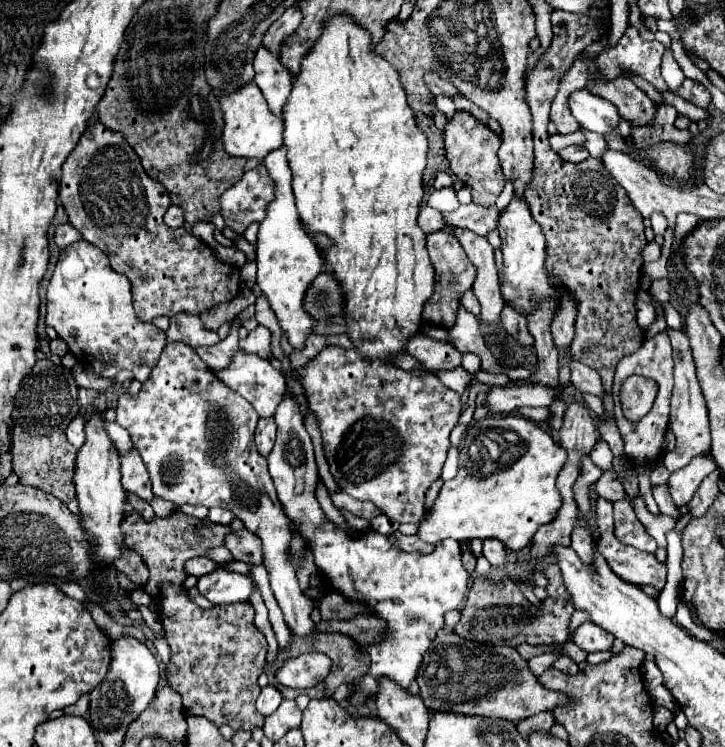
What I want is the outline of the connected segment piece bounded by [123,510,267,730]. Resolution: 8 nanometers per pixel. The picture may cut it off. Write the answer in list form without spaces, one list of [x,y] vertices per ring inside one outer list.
[[[133,510],[123,520],[123,532],[127,536],[127,548],[137,552],[149,568],[149,580],[143,588],[153,598],[153,612],[161,620],[171,648],[167,680],[171,688],[183,696],[185,710],[193,716],[211,720],[217,728],[223,724],[229,724],[235,730],[263,726],[263,716],[257,712],[255,700],[261,690],[257,678],[265,664],[267,640],[253,624],[255,612],[251,602],[211,606],[205,610],[191,602],[187,588],[183,588],[187,578],[185,562],[223,546],[231,528],[191,518],[181,510],[167,518],[155,516],[147,522]]]

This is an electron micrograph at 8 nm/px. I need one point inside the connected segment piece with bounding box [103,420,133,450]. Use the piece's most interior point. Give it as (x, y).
(114, 431)

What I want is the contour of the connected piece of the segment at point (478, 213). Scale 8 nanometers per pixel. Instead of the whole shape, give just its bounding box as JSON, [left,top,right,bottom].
[443,202,499,236]

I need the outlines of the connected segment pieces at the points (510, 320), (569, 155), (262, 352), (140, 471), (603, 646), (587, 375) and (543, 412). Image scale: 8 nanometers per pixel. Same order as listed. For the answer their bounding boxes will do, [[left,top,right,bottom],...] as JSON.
[[501,306,533,346],[559,146,589,162],[239,326,273,360],[119,448,153,502],[573,622,615,652],[569,360,603,396],[519,408,551,422]]

